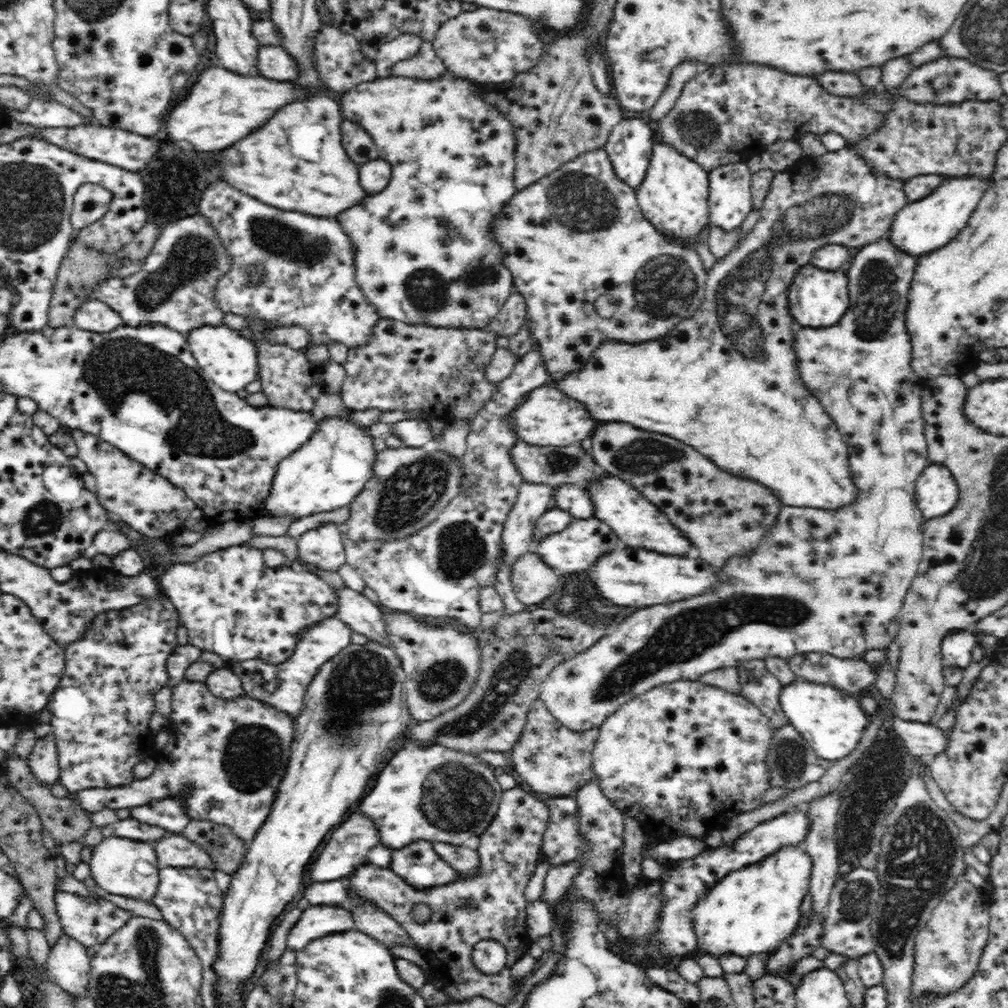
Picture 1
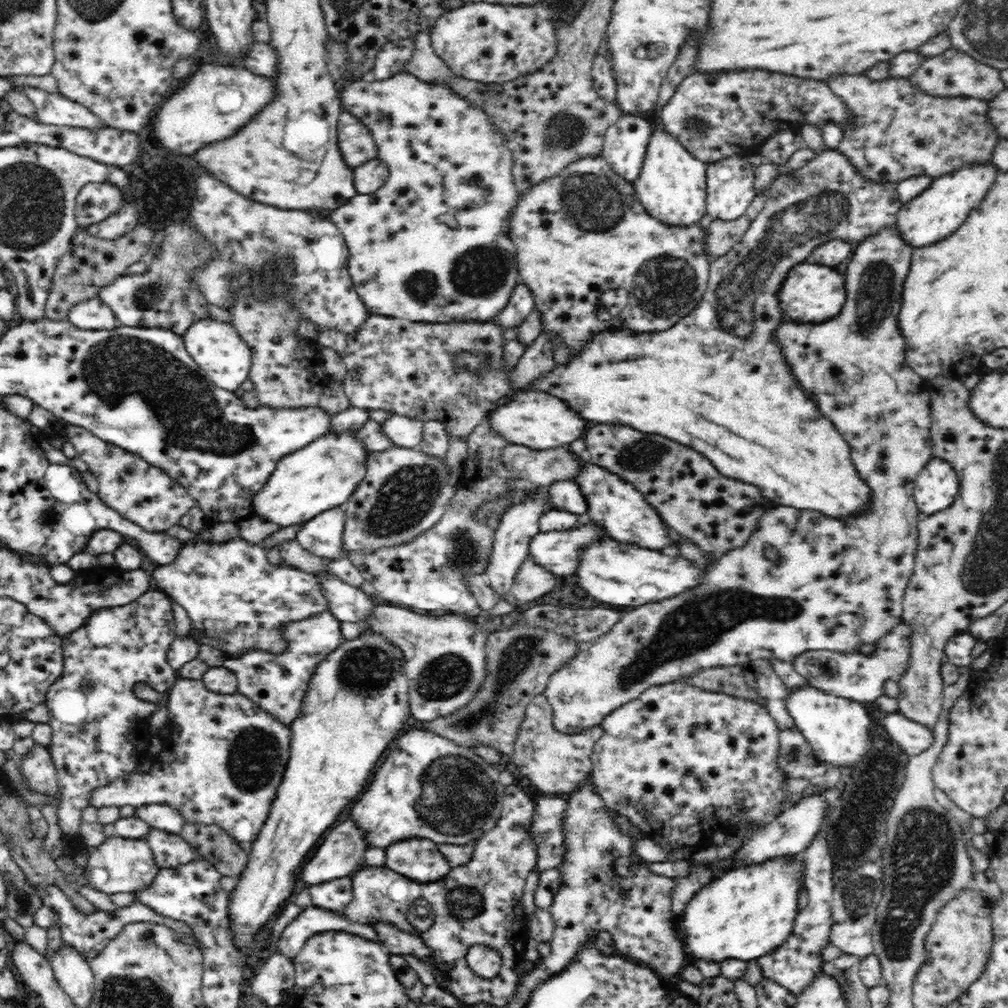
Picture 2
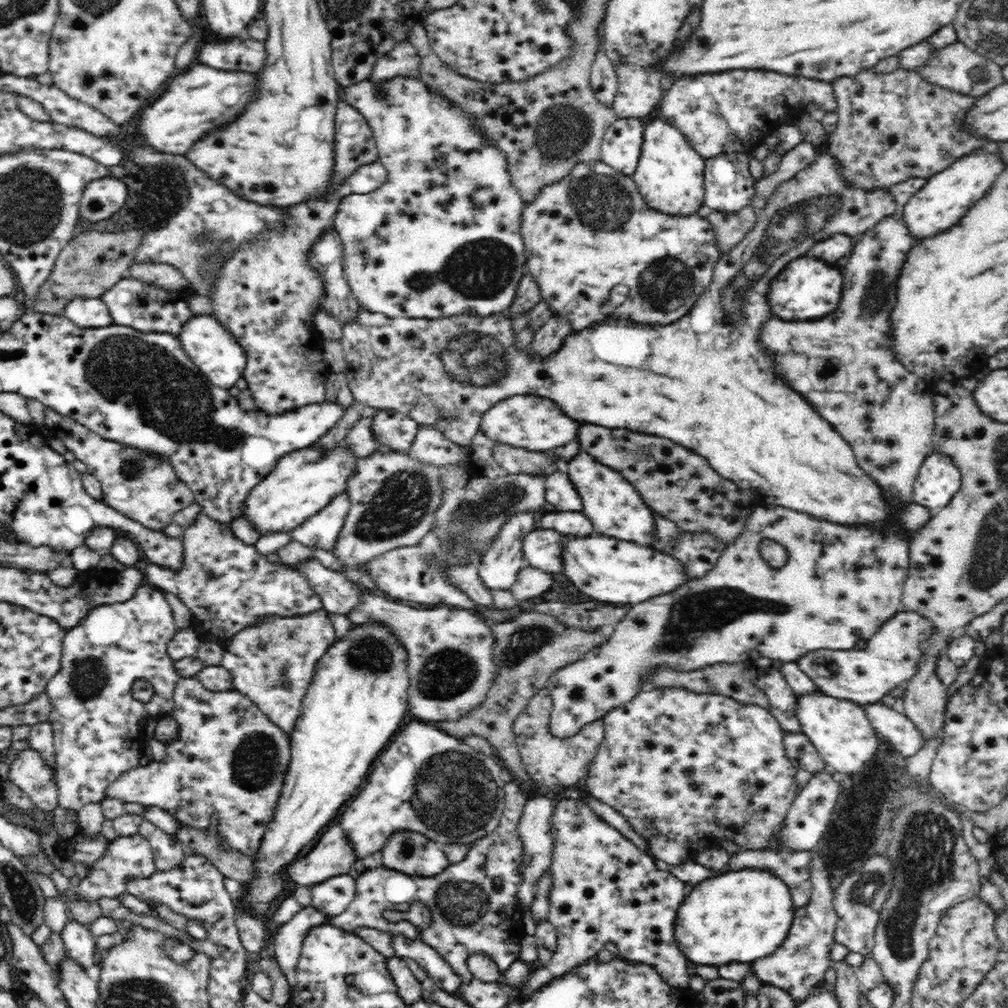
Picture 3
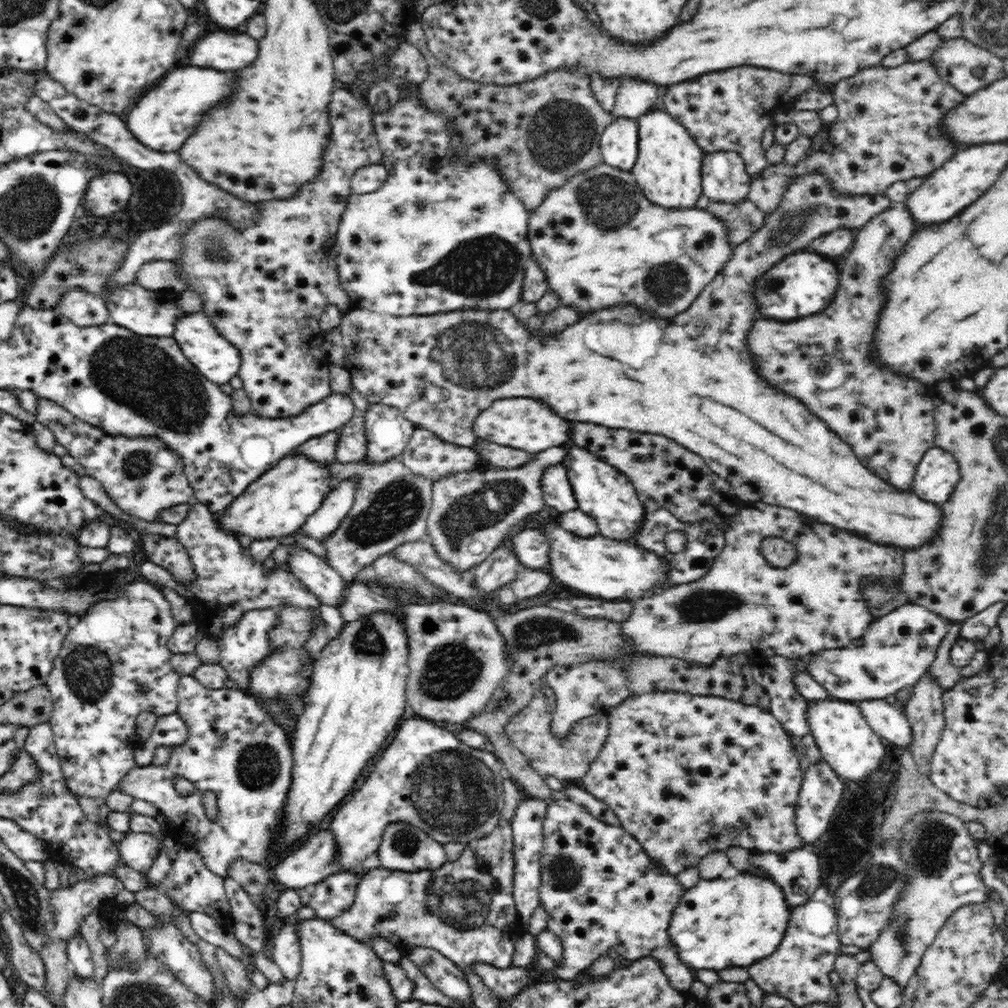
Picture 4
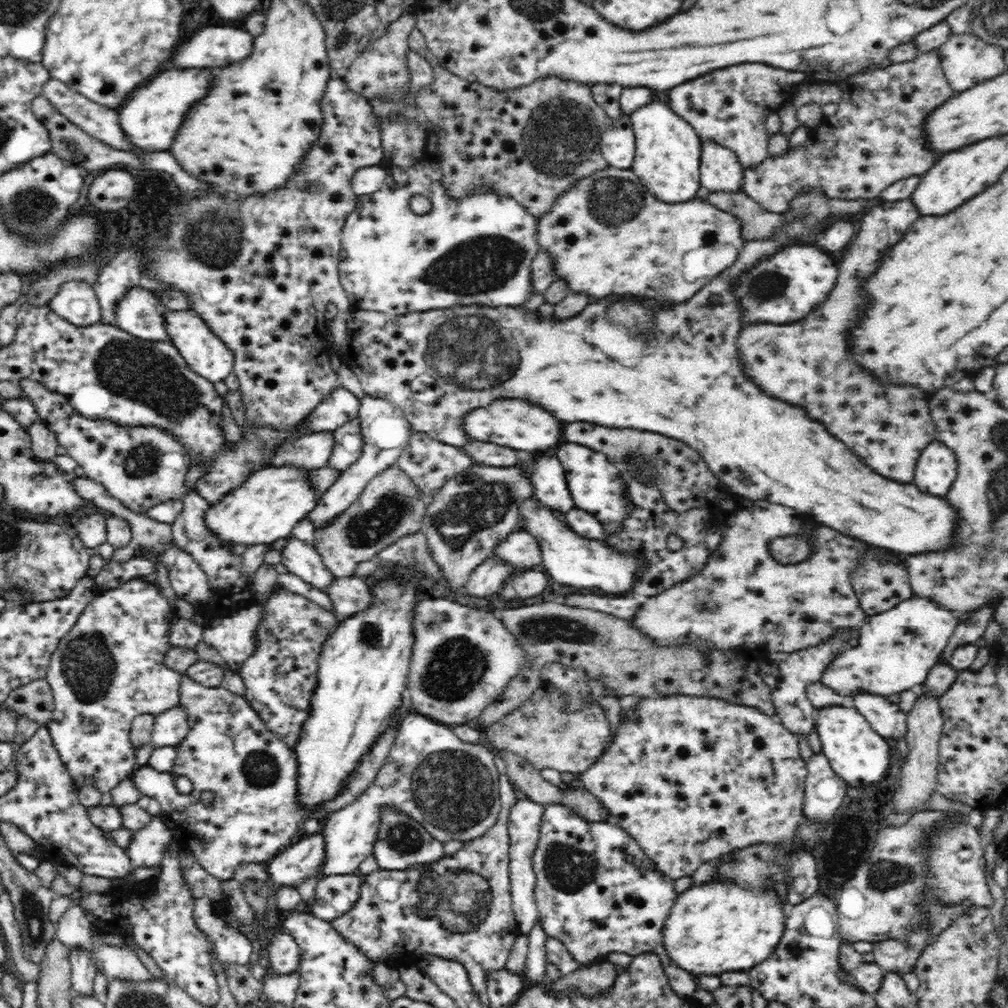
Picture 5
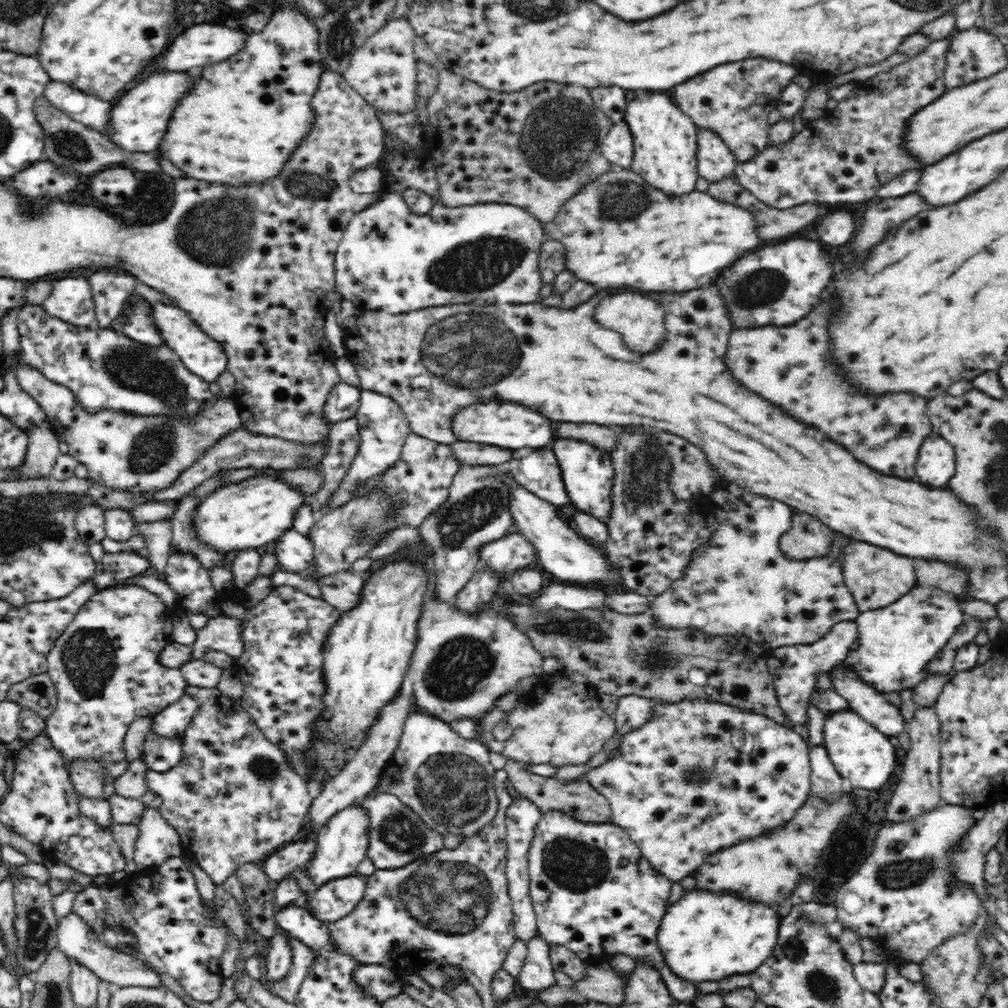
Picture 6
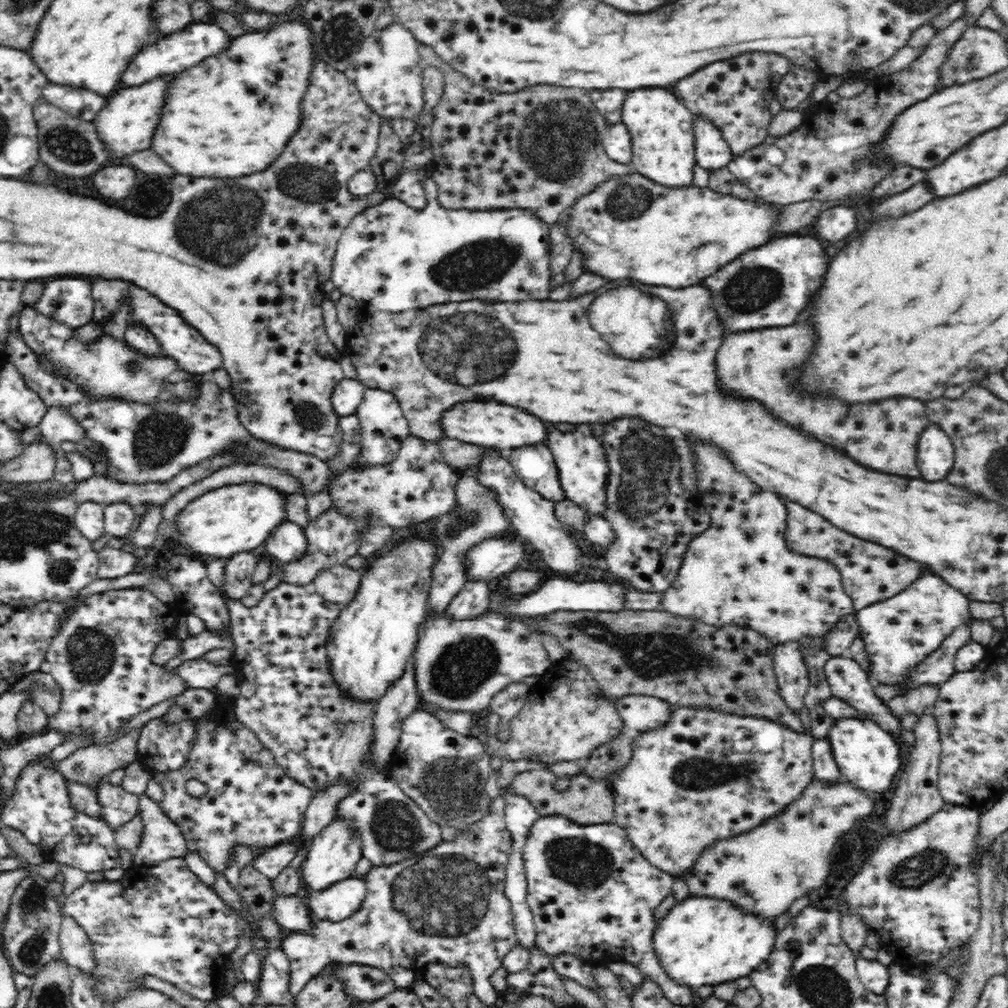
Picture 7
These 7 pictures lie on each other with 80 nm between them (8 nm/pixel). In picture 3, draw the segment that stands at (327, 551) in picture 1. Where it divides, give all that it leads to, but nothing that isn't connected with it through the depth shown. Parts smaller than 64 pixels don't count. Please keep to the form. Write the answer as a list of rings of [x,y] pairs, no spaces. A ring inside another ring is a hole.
[[[347,493],[339,494],[314,516],[310,516],[303,524],[291,530],[292,540],[314,549],[332,552],[335,549],[337,536],[344,528],[350,501]]]

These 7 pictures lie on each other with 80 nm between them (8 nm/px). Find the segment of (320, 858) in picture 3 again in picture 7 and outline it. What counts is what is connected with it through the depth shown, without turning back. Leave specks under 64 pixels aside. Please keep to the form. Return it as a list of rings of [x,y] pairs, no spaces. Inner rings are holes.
[[[297,841],[284,842],[274,848],[269,847],[254,855],[250,866],[256,868],[268,879],[274,880],[280,876],[282,870],[286,870],[286,867],[290,866],[297,852],[303,850],[304,847]]]

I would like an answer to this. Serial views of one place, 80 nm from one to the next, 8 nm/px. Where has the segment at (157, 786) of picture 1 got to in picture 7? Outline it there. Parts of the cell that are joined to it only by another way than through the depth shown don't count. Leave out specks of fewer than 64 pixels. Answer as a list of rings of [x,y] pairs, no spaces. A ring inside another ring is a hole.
[[[221,696],[213,708],[201,718],[194,719],[199,736],[192,744],[187,762],[184,762],[182,769],[166,773],[151,772],[151,778],[164,791],[161,804],[163,813],[180,826],[188,850],[198,853],[202,861],[215,873],[215,877],[225,875],[228,867],[233,865],[236,858],[236,852],[233,850],[237,846],[248,847],[254,856],[271,846],[296,841],[303,825],[304,813],[317,793],[316,789],[307,788],[284,773],[283,768],[274,761],[272,752],[264,749],[247,726],[234,719],[233,706],[234,699]],[[188,780],[203,782],[207,786],[207,791],[199,797],[190,795],[185,790],[185,782]]]

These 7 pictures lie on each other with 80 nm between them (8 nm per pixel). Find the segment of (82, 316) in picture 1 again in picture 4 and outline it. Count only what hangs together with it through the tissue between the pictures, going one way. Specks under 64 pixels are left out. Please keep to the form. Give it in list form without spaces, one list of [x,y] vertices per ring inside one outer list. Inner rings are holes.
[[[73,287],[61,295],[57,311],[81,327],[100,326],[110,322],[105,298],[78,287]]]

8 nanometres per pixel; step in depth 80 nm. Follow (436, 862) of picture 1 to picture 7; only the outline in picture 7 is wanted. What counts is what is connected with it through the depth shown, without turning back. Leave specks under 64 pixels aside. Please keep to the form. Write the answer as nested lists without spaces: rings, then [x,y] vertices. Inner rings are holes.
[[[282,582],[277,587],[266,591],[266,594],[256,606],[248,608],[244,606],[241,601],[234,600],[228,596],[224,596],[224,605],[226,605],[226,609],[228,609],[228,617],[230,617],[231,620],[231,635],[233,636],[235,644],[232,664],[240,679],[241,688],[240,694],[234,698],[234,719],[241,721],[247,726],[247,728],[255,734],[260,744],[264,746],[264,749],[272,752],[274,761],[283,768],[284,773],[287,774],[288,777],[292,777],[293,780],[307,786],[307,788],[316,789],[316,792],[318,792],[320,789],[324,789],[326,786],[331,785],[332,782],[339,781],[340,778],[347,778],[347,780],[356,782],[356,790],[352,790],[352,793],[348,794],[346,798],[339,802],[339,805],[336,806],[336,816],[334,817],[352,818],[353,824],[355,824],[357,832],[359,832],[361,854],[363,854],[374,867],[394,866],[394,864],[402,862],[402,859],[407,859],[418,853],[425,853],[432,847],[439,845],[443,840],[441,838],[440,824],[430,821],[427,814],[424,813],[424,810],[416,805],[414,799],[411,799],[408,795],[400,791],[400,787],[396,785],[395,778],[392,778],[391,774],[389,774],[389,764],[387,766],[380,766],[380,770],[376,770],[375,766],[367,766],[367,762],[364,762],[364,758],[367,758],[368,746],[371,746],[372,718],[374,718],[376,703],[356,701],[356,699],[344,695],[340,687],[334,682],[334,677],[332,677],[332,673],[330,673],[330,662],[327,660],[327,641],[330,637],[330,630],[336,618],[340,616],[342,606],[338,605],[338,603],[324,600],[324,597],[321,597],[318,593],[309,594],[304,589],[303,585],[292,585],[286,582]]]

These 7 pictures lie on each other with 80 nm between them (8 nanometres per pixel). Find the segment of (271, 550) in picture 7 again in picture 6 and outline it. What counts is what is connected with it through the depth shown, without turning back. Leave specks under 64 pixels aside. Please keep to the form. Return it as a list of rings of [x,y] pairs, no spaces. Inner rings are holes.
[[[284,531],[276,540],[275,554],[288,572],[306,576],[313,567],[313,544],[299,531]]]

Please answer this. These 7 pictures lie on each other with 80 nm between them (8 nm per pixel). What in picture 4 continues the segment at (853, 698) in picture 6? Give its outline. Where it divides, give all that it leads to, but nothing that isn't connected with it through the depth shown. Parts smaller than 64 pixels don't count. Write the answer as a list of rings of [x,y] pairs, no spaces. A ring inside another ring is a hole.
[[[884,699],[860,701],[862,714],[871,729],[881,738],[908,749],[913,741],[912,727],[904,711],[897,710]]]

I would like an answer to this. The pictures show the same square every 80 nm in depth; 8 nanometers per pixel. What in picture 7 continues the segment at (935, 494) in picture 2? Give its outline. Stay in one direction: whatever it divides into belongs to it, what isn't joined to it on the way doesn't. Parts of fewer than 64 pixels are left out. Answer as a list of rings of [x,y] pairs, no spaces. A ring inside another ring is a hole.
[[[930,423],[918,439],[917,465],[922,478],[928,478],[928,482],[946,478],[954,461],[955,451],[951,438],[936,424]]]

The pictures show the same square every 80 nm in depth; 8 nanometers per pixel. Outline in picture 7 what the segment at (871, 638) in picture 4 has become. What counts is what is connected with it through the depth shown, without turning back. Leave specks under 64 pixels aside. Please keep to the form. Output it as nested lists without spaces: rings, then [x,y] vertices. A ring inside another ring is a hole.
[[[922,574],[903,591],[892,598],[884,599],[864,607],[855,614],[859,625],[859,637],[864,641],[868,656],[868,676],[873,675],[878,684],[902,686],[909,674],[929,654],[940,648],[941,642],[960,625],[970,623],[973,618],[968,611],[970,599],[942,577]]]

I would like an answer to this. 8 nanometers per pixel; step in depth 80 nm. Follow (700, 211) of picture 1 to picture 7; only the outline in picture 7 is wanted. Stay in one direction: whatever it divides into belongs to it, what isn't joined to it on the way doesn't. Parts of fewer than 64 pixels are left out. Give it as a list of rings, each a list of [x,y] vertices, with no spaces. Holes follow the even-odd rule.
[[[666,87],[640,88],[630,92],[621,108],[621,120],[627,126],[632,141],[630,165],[641,176],[668,187],[692,186],[694,177],[695,142],[693,121],[695,116],[683,102],[668,92]]]

